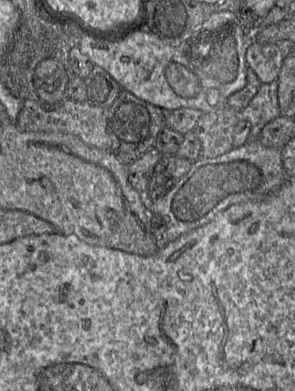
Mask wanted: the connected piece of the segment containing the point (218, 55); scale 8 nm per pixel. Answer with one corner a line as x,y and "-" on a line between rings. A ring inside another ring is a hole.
244,27
243,44
239,45
239,62
235,41
230,38
228,31
228,40
226,44
217,44
212,35
211,43
203,43
201,49
185,42
185,49
171,46
162,41
153,32
143,29
132,33
127,38
107,42
83,35
78,48
86,55
89,60
103,68
123,90
126,90
154,106
173,111
180,108
192,108
200,110
202,113
208,113
213,110
227,106
227,99
233,93
242,89
247,82
246,52
248,47
254,42
254,27

